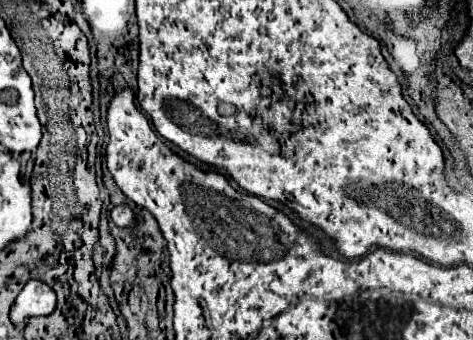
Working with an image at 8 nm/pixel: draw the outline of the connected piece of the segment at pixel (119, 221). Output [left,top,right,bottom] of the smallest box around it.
[111,206,135,228]

